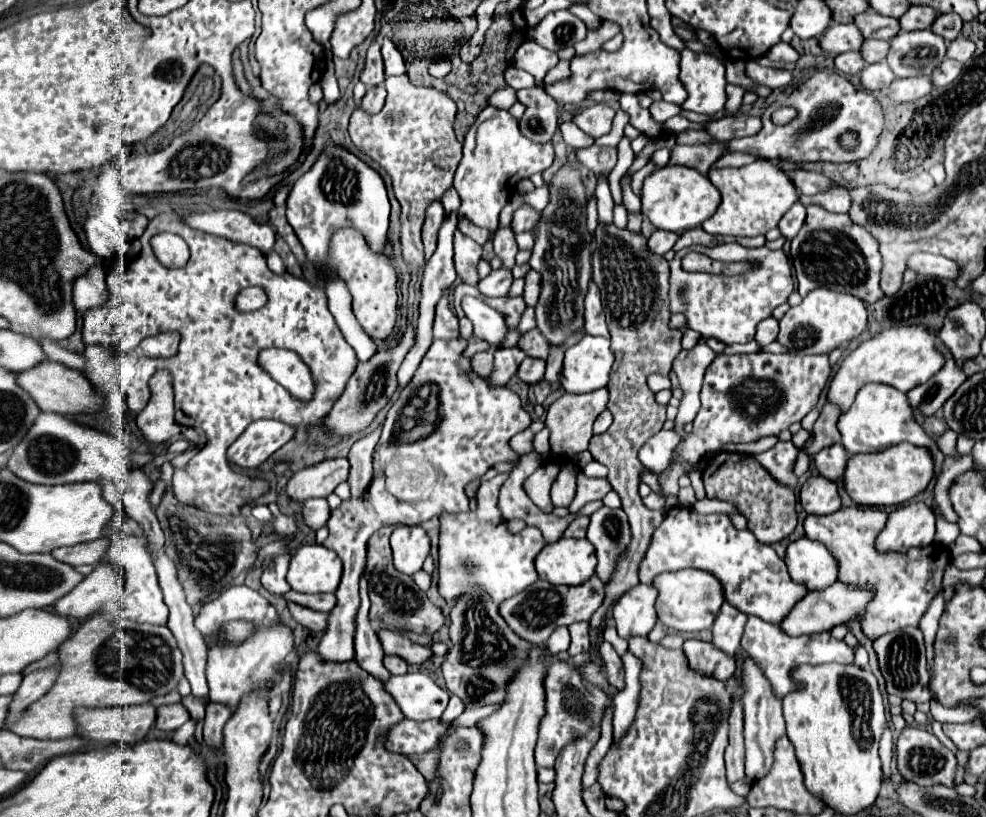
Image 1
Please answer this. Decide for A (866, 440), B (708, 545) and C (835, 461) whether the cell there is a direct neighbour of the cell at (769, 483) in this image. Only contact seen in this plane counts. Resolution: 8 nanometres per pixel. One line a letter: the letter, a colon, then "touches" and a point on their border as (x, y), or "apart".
A: apart
B: touches (756, 538)
C: apart

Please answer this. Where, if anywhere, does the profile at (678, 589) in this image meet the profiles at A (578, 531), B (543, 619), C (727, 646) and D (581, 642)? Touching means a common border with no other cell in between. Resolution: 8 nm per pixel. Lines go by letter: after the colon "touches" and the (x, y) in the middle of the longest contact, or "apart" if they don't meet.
A: apart
B: apart
C: touches (716, 616)
D: apart

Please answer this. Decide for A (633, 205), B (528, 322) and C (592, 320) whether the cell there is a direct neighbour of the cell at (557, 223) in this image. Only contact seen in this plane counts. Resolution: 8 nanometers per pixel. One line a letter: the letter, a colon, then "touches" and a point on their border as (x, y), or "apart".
A: apart
B: touches (535, 317)
C: touches (583, 303)

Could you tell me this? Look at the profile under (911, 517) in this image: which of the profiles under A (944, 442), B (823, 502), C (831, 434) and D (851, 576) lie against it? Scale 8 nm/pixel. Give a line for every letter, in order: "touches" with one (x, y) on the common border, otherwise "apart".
A: apart
B: apart
C: apart
D: touches (895, 550)

